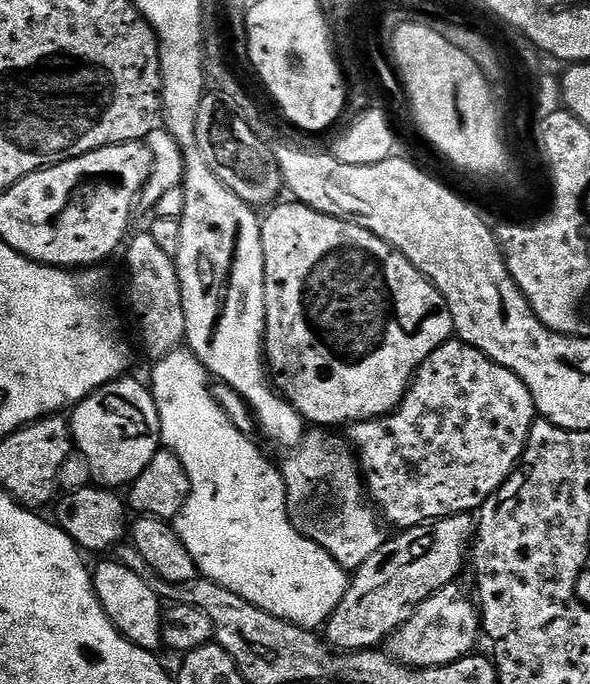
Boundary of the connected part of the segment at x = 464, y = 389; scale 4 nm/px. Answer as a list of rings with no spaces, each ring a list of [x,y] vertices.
[[[453,338],[424,359],[412,377],[407,394],[393,412],[372,420],[355,421],[346,436],[359,459],[369,501],[378,512],[380,507],[379,515],[385,521],[388,519],[396,530],[403,530],[444,516],[479,510],[512,475],[537,419],[536,403],[518,374],[506,370],[506,366],[494,362],[474,346]]]

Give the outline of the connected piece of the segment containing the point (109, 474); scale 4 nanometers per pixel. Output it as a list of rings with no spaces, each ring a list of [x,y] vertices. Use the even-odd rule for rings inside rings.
[[[112,380],[92,392],[71,409],[72,442],[75,451],[86,454],[90,474],[97,485],[120,490],[150,466],[150,458],[161,451],[160,419],[149,385],[136,380]]]

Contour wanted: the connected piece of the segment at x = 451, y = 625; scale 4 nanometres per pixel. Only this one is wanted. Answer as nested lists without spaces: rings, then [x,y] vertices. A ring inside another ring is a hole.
[[[455,583],[446,585],[442,590],[438,590],[418,610],[411,616],[400,629],[393,632],[386,641],[387,651],[396,660],[409,664],[411,668],[437,668],[443,664],[449,664],[455,660],[461,660],[462,657],[469,655],[476,644],[476,632],[481,631],[482,621],[478,615],[477,605],[463,592],[462,589],[456,588]]]

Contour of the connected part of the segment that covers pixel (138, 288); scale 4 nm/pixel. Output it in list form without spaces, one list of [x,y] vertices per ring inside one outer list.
[[[147,234],[134,236],[127,241],[128,253],[124,256],[125,262],[128,263],[128,304],[132,307],[132,316],[136,319],[137,330],[140,331],[140,344],[144,347],[145,354],[149,356],[149,361],[155,362],[161,360],[166,354],[177,351],[185,343],[186,314],[174,257],[164,253],[154,243],[152,236]]]

